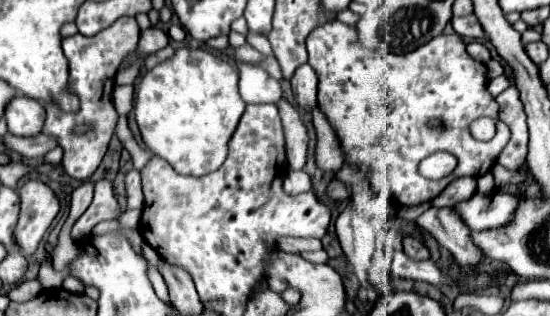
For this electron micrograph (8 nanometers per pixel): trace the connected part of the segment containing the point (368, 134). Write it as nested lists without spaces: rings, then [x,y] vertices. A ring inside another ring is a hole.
[[[334,19],[316,27],[306,39],[306,47],[308,63],[318,73],[318,105],[322,107],[336,135],[340,137],[342,149],[346,153],[346,163],[360,163],[368,173],[372,159],[386,159],[396,181],[394,199],[398,199],[398,205],[416,205],[430,201],[438,197],[458,177],[480,177],[482,173],[488,173],[494,167],[498,153],[506,147],[506,141],[510,139],[506,123],[498,119],[498,103],[486,91],[486,67],[468,57],[466,45],[456,33],[438,35],[436,39],[428,41],[426,47],[418,47],[414,53],[408,55],[370,53],[358,43],[358,33],[354,27]],[[480,117],[496,119],[496,135],[492,141],[478,141],[470,135],[470,123]],[[434,119],[440,119],[442,125],[434,127]],[[436,151],[452,153],[458,159],[458,167],[448,177],[432,181],[418,173],[418,163]]]

